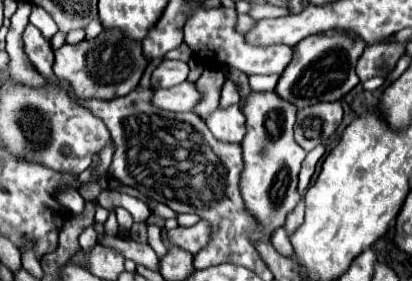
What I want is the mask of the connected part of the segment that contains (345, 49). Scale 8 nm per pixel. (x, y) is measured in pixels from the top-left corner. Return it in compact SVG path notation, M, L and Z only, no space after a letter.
M341 31L305 37L293 47L293 59L281 73L275 93L293 103L297 109L305 109L307 105L315 105L319 101L339 101L359 83L359 77L355 75L355 63L359 61L363 49L363 41Z

